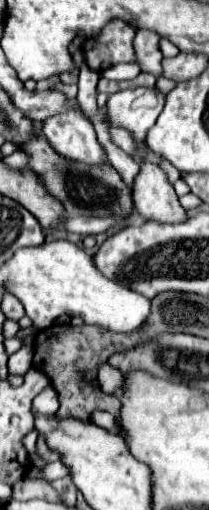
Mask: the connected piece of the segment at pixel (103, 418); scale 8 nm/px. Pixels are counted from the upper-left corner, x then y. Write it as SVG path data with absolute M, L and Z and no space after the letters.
M93 411L91 421L93 421L95 425L103 427L103 429L115 429L117 433L121 433L121 429L119 429L119 425L117 425L117 419L115 419L111 413L107 413L107 411Z

